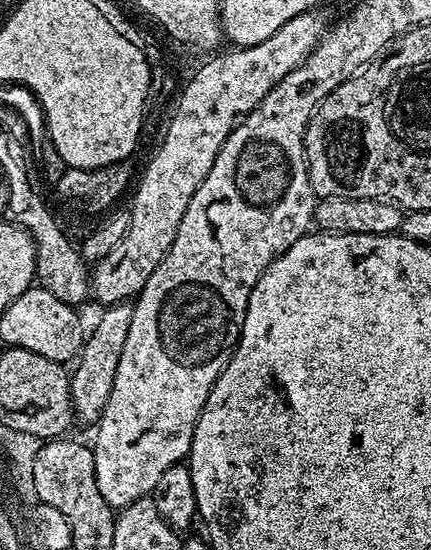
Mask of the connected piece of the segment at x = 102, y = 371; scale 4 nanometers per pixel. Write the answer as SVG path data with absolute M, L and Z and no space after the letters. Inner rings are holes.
M118 302L114 306L107 306L101 312L98 323L94 326L94 331L89 331L84 345L77 355L76 363L78 367L70 374L70 399L74 405L74 413L77 421L97 423L102 417L104 408L108 404L108 396L112 396L112 384L116 380L116 368L120 368L120 352L124 352L124 340L128 340L128 327L132 324L133 305L130 302Z

